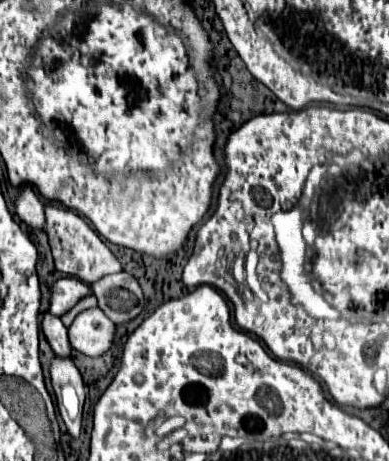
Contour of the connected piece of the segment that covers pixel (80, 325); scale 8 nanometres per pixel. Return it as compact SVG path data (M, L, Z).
M92 308L76 316L74 324L68 328L68 334L74 350L90 358L98 358L114 346L116 324L112 324L100 308Z

